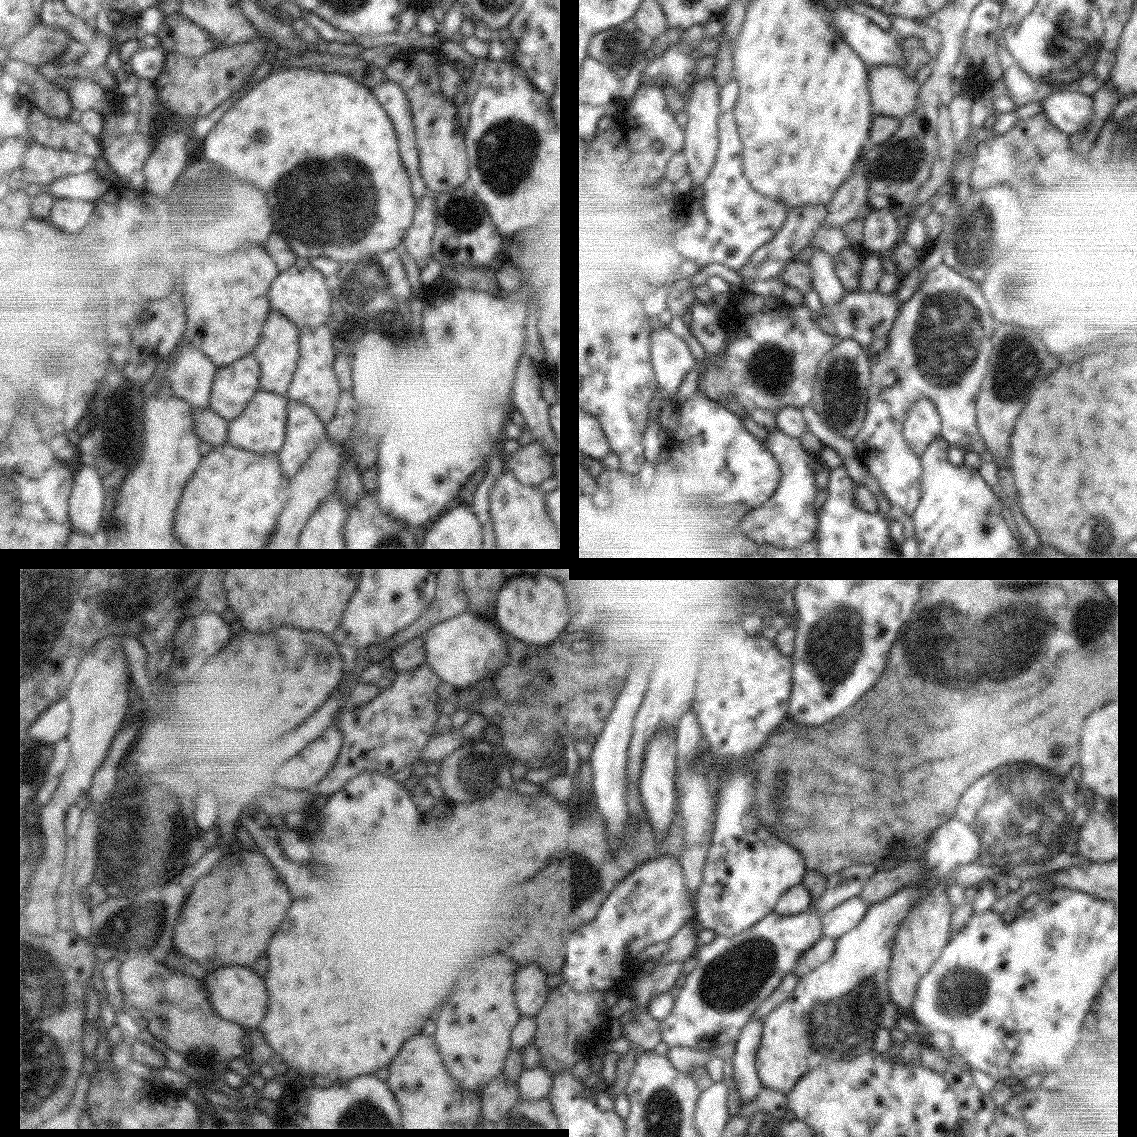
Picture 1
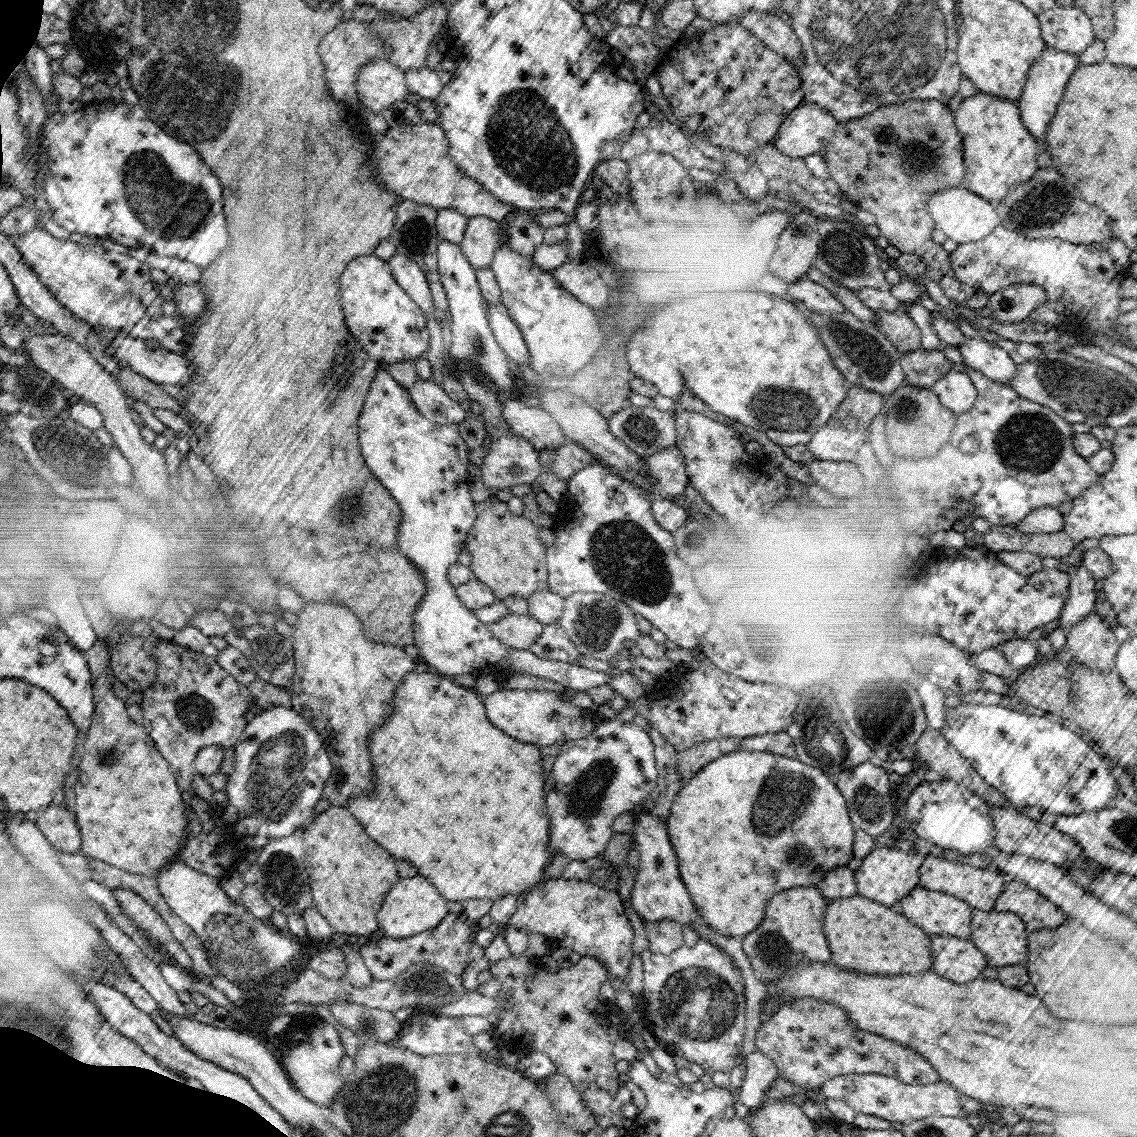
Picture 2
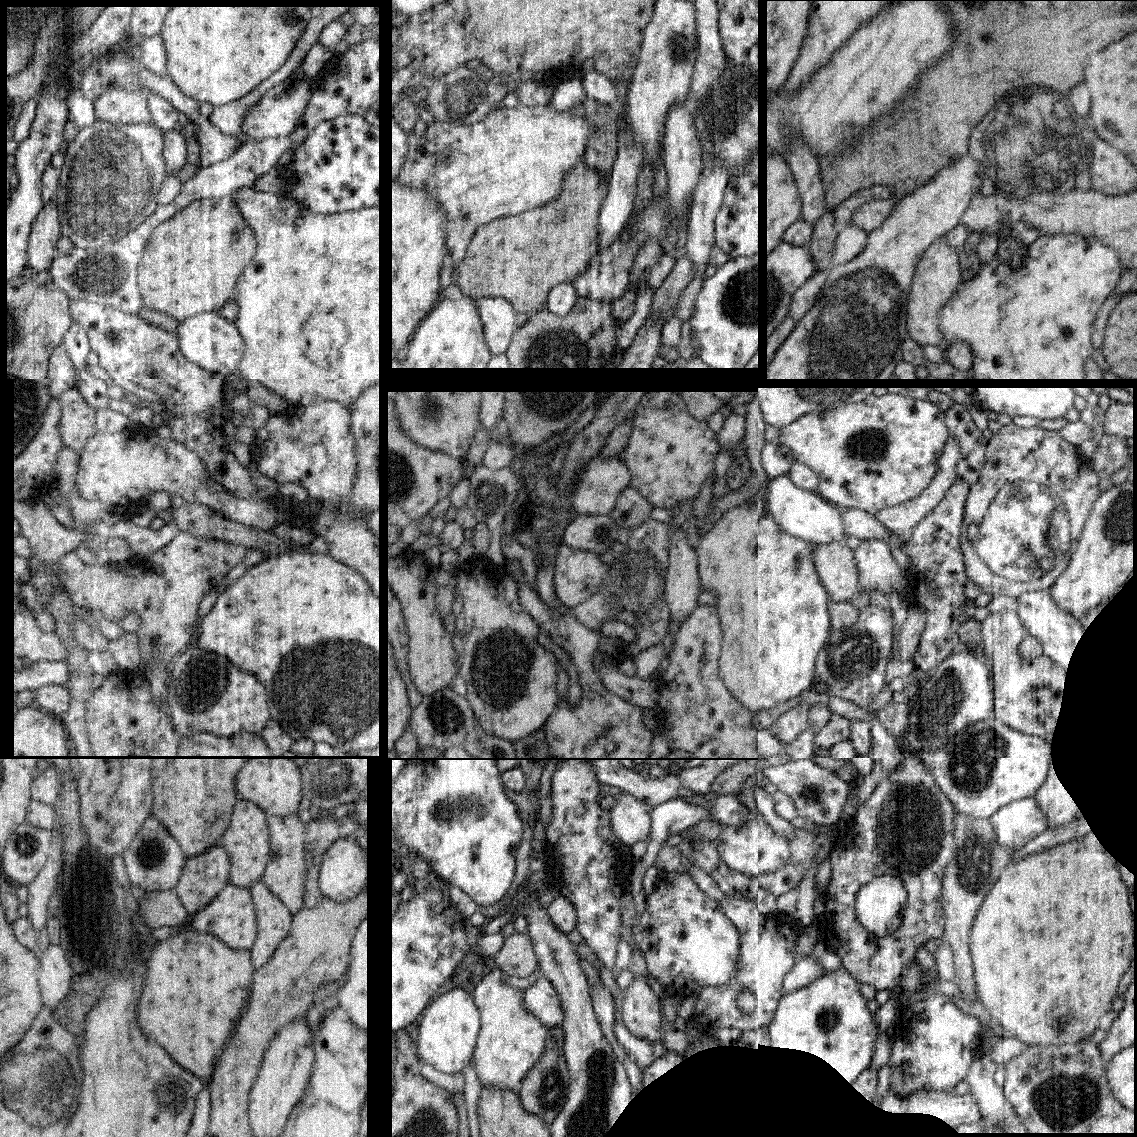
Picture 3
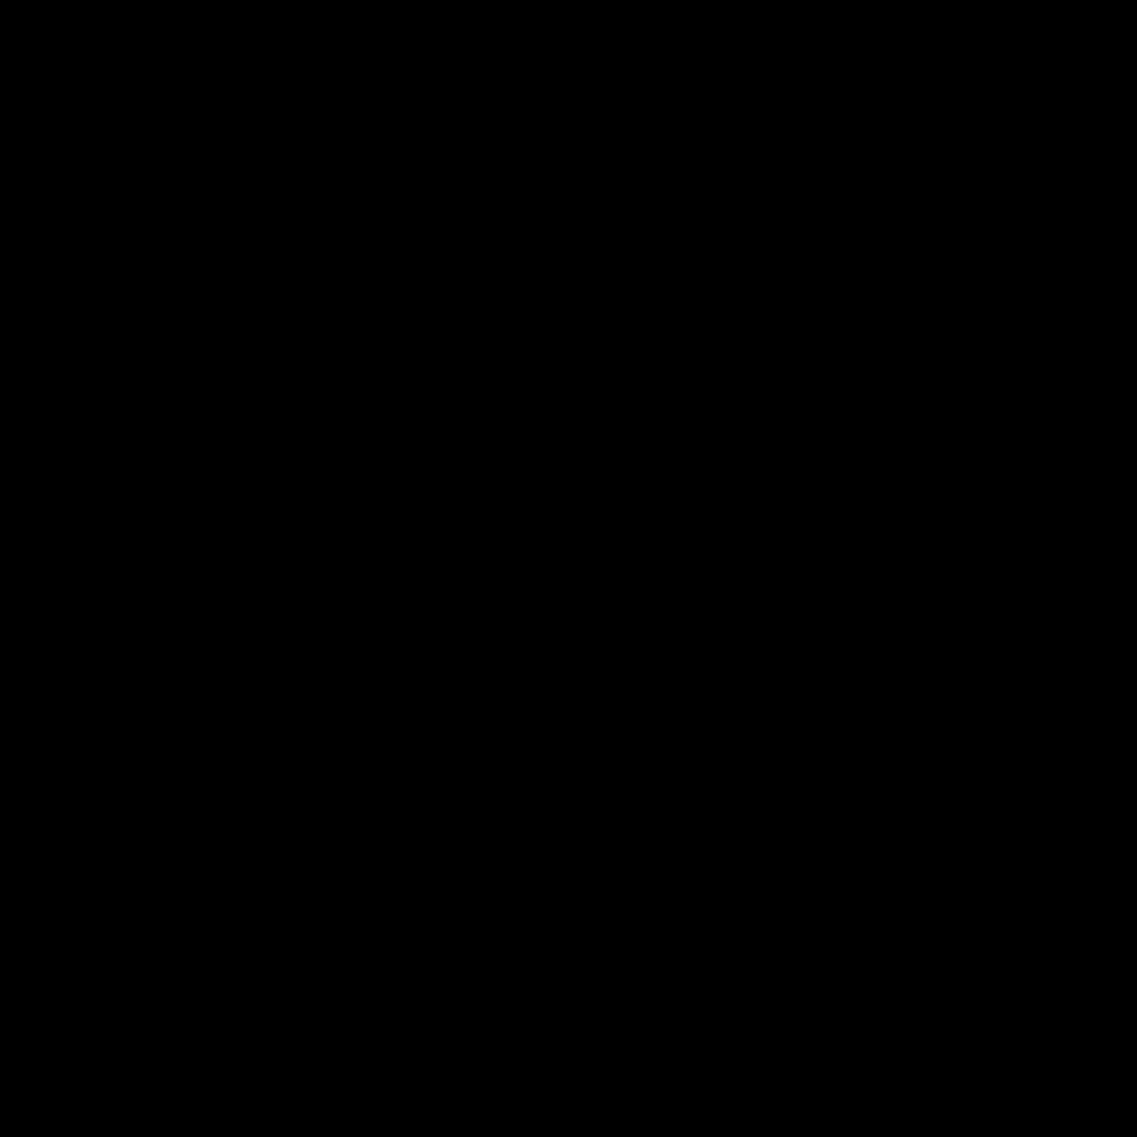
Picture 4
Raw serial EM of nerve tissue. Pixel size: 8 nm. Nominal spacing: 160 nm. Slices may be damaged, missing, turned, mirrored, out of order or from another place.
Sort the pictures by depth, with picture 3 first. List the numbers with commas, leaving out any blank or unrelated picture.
3, 1, 2

